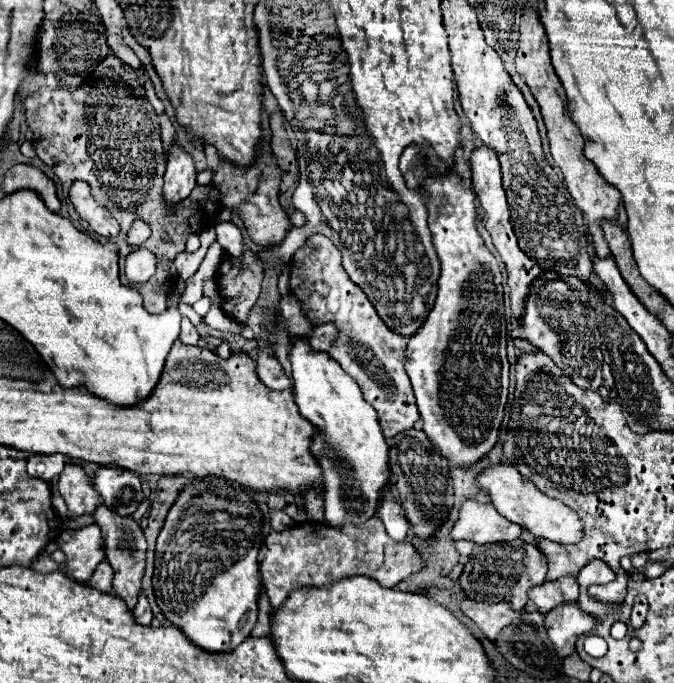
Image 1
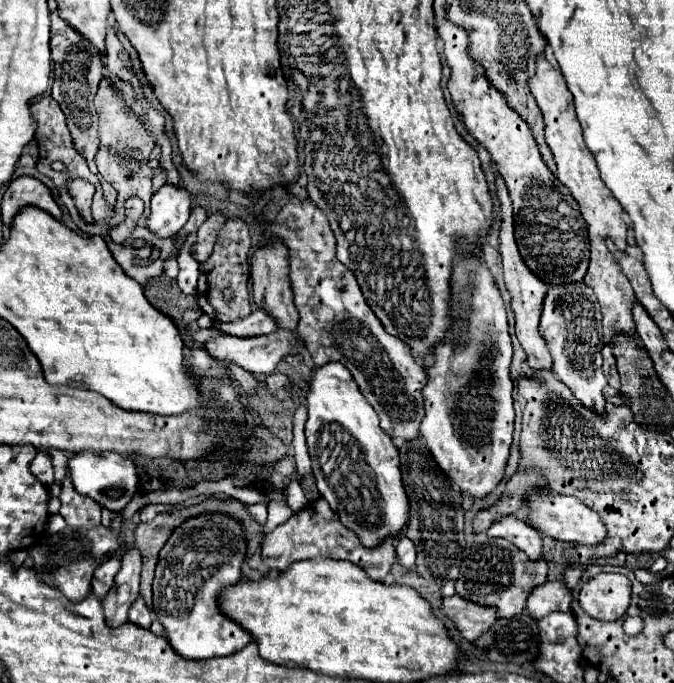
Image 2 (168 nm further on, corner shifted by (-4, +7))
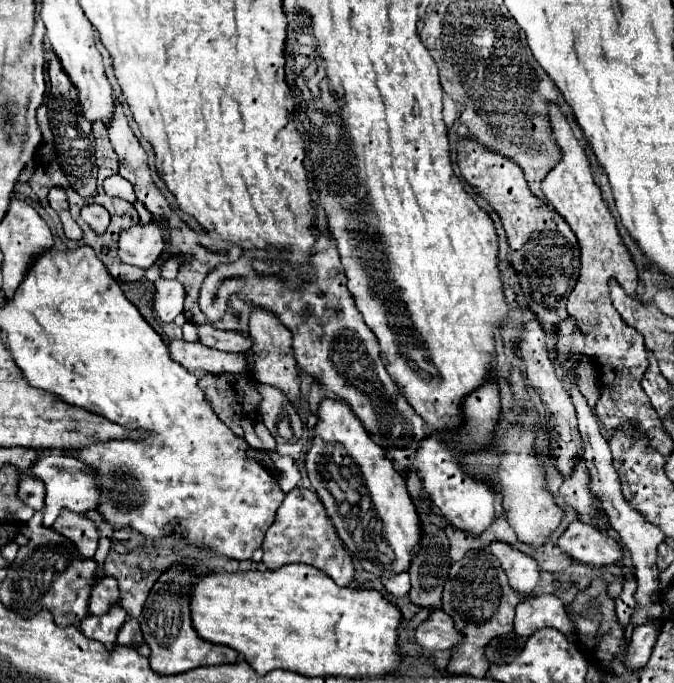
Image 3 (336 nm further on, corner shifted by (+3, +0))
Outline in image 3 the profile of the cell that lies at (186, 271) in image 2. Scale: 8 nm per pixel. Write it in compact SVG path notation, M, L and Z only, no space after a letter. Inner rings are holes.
M177 279L155 281L155 311L161 321L171 323L179 313L183 313L183 285Z

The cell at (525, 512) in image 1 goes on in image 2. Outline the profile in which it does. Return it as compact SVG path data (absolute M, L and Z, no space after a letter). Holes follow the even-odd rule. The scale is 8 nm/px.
M534 494L530 496L530 524L544 536L550 536L560 542L568 544L584 544L584 546L596 546L602 544L606 538L606 526L598 514L594 514L586 504L582 504L574 496L552 496L552 494Z

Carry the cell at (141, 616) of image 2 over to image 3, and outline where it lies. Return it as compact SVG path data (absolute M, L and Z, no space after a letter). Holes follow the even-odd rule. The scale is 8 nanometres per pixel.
M129 617L123 623L123 627L119 629L119 635L117 635L117 643L127 645L127 647L139 647L139 643L143 643L143 635L141 635L137 619Z

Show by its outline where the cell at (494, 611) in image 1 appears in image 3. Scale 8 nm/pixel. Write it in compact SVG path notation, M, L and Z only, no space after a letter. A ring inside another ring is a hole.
M443 609L431 611L431 615L417 627L415 639L421 647L437 651L437 649L453 649L463 643L463 633L455 631L451 617Z

